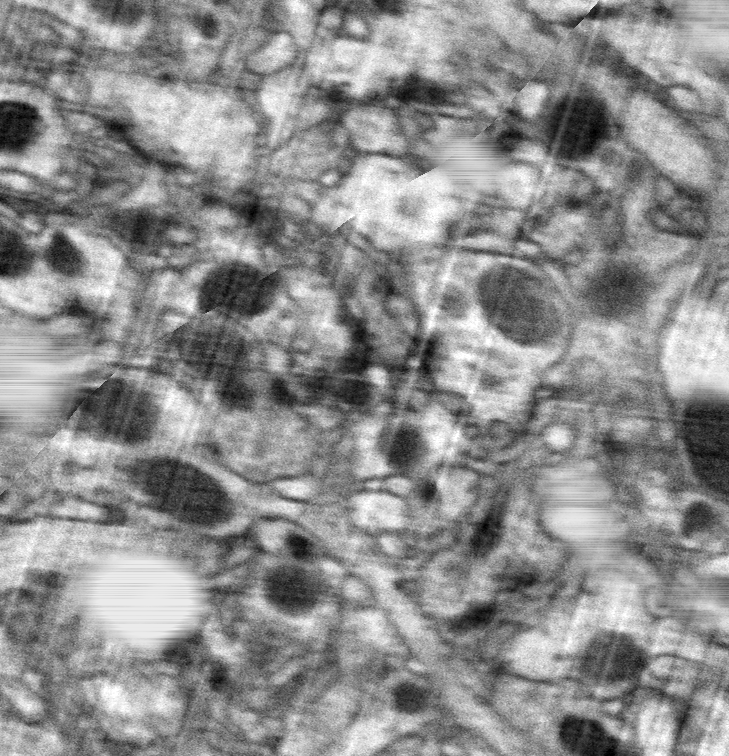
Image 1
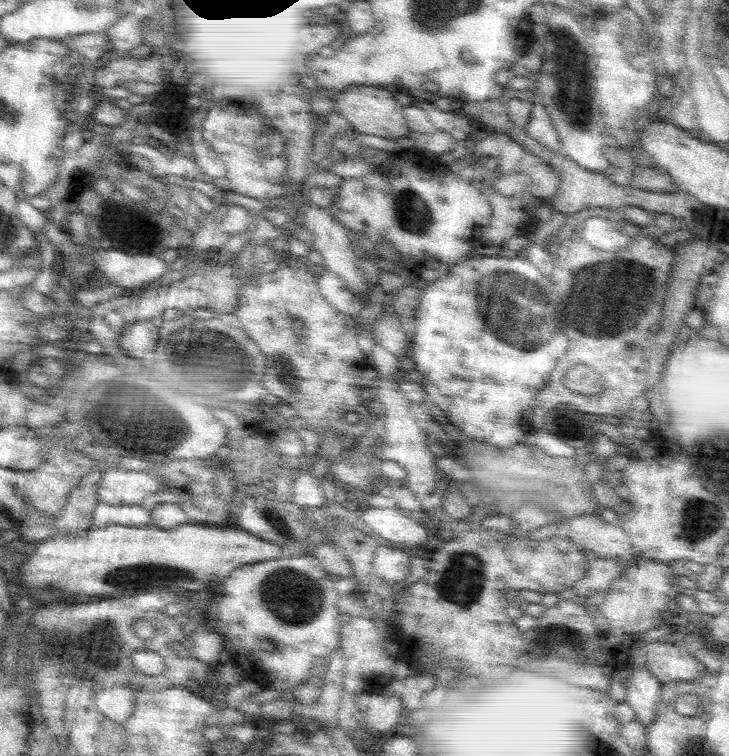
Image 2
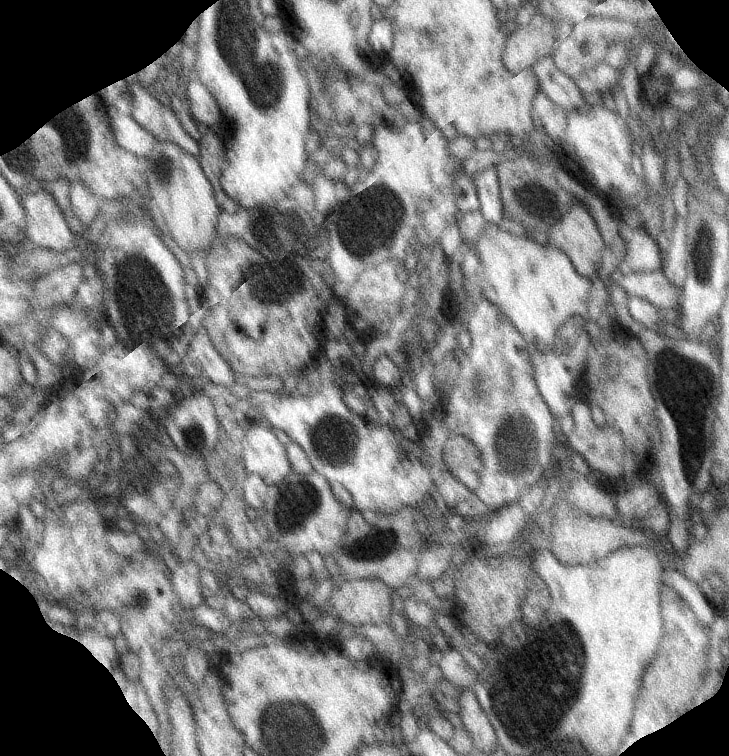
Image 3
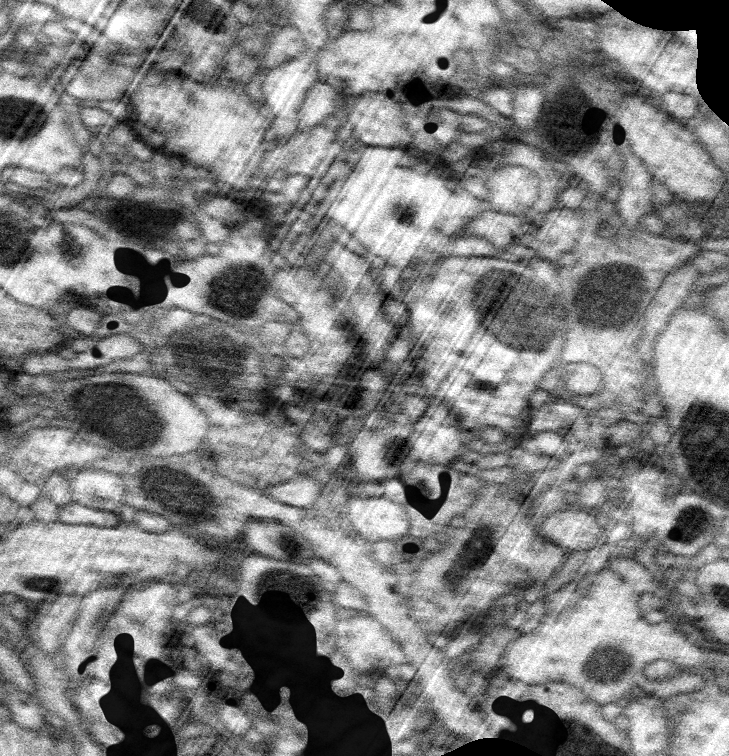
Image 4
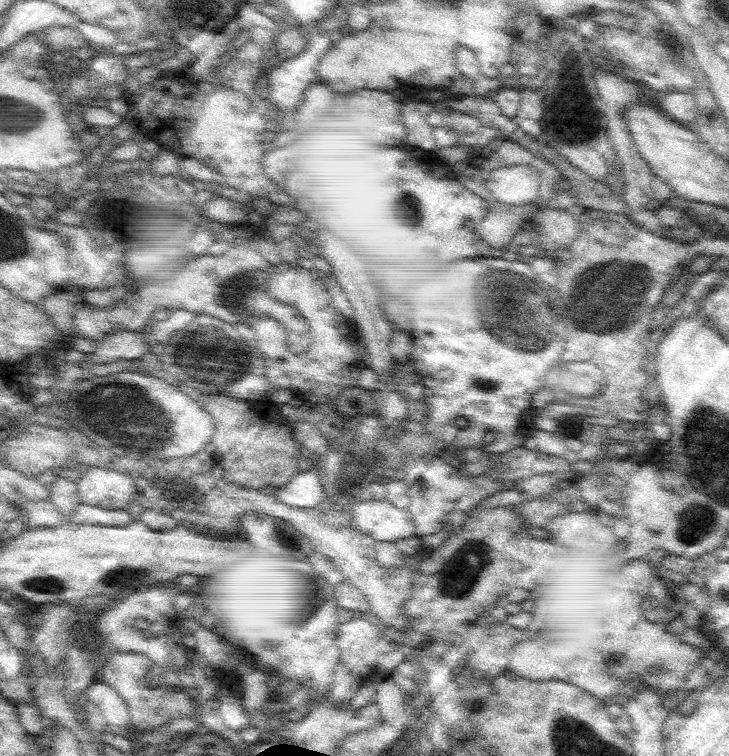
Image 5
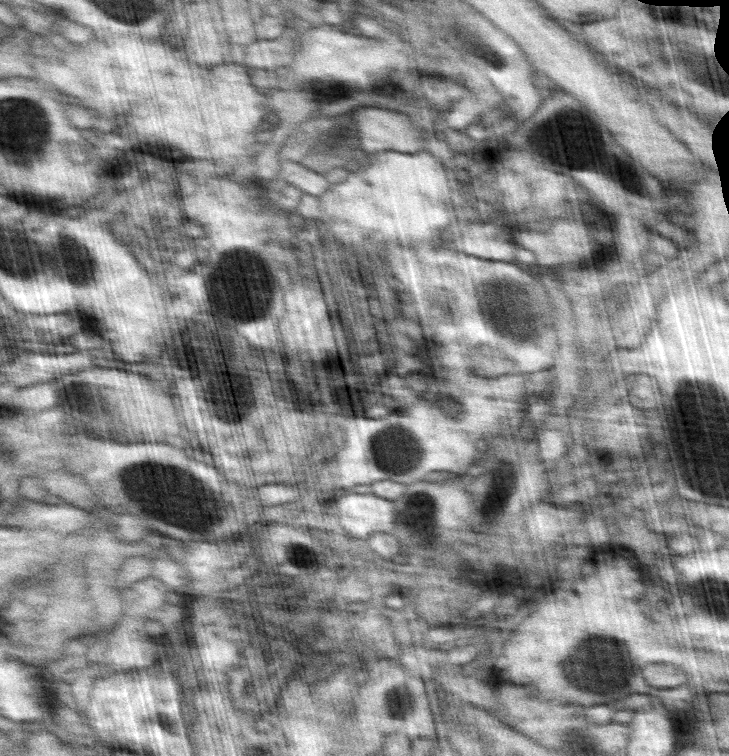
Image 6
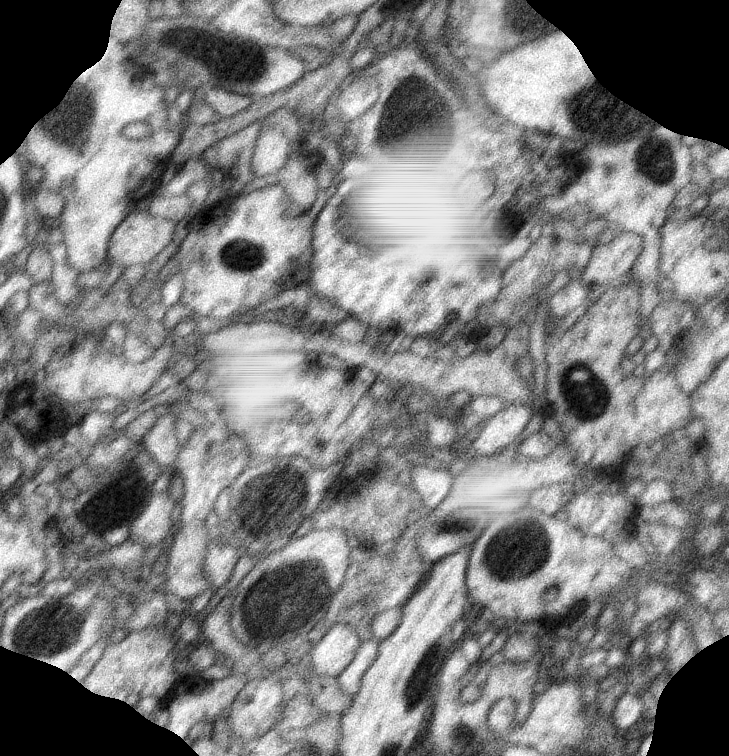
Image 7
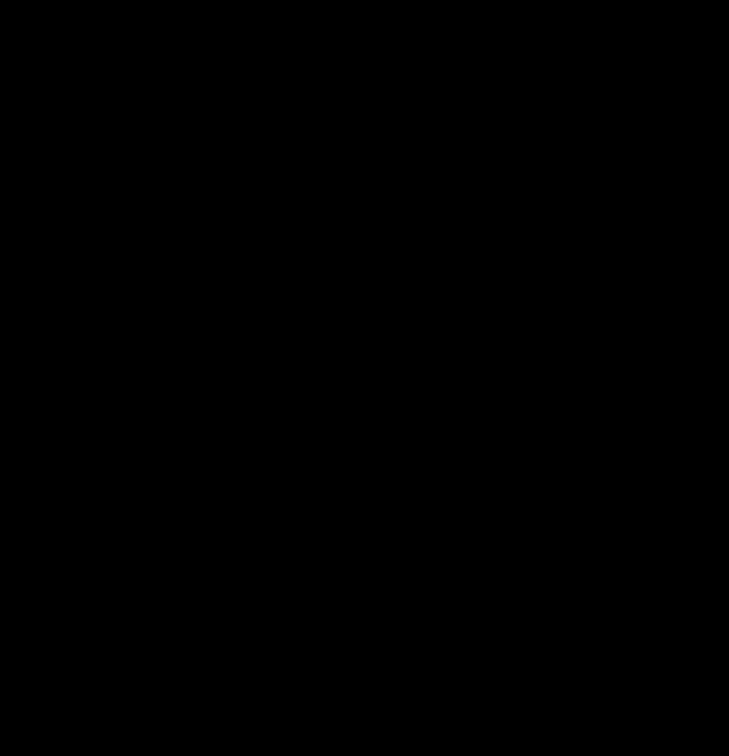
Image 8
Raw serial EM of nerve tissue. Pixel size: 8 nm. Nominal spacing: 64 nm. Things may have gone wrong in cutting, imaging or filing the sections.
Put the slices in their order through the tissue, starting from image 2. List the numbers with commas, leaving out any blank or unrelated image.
2, 7, 5, 4, 1, 6, 3

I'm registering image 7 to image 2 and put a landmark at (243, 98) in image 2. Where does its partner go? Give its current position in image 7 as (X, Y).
(61, 344)

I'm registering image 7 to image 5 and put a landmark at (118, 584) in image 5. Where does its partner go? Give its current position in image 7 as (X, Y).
(421, 694)

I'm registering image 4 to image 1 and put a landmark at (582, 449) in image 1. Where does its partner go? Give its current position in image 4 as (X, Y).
(576, 454)

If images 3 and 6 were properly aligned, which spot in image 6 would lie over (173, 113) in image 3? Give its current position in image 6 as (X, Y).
(38, 354)

